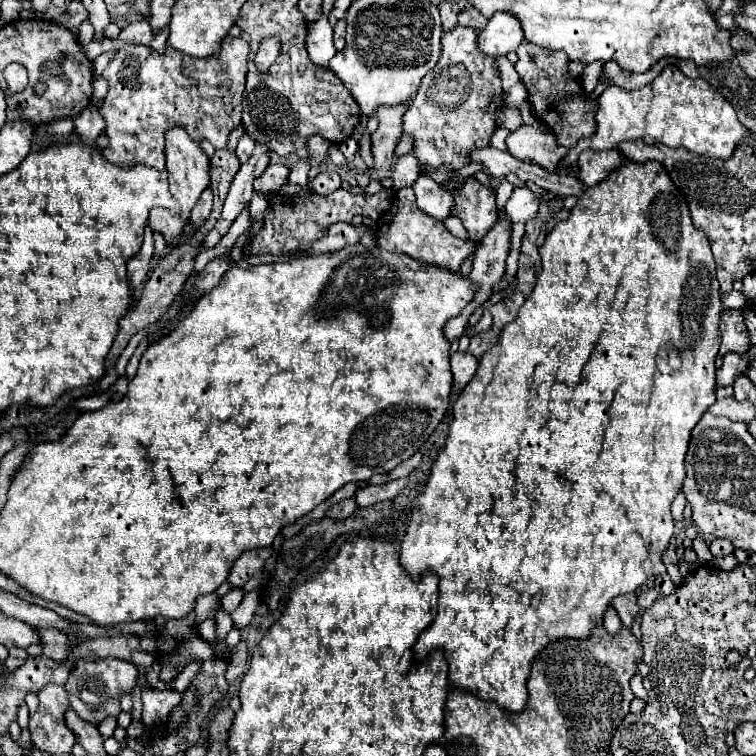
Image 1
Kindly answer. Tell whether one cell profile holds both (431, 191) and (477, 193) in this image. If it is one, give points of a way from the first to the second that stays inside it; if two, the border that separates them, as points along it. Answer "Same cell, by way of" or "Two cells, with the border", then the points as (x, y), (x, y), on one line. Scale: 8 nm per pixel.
Two cells, with the border (445, 187), (445, 190), (448, 190), (451, 193), (451, 196), (453, 196), (453, 198), (455, 199), (455, 207), (452, 211), (452, 215)

